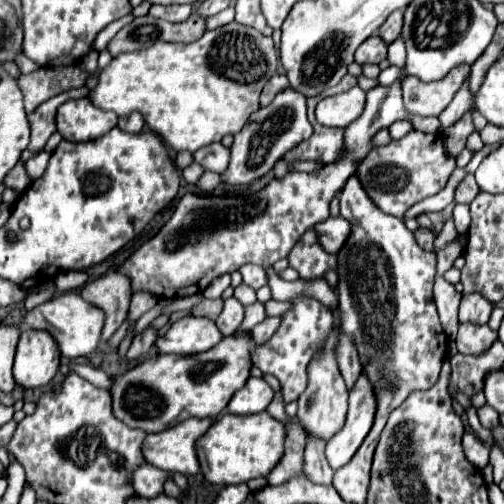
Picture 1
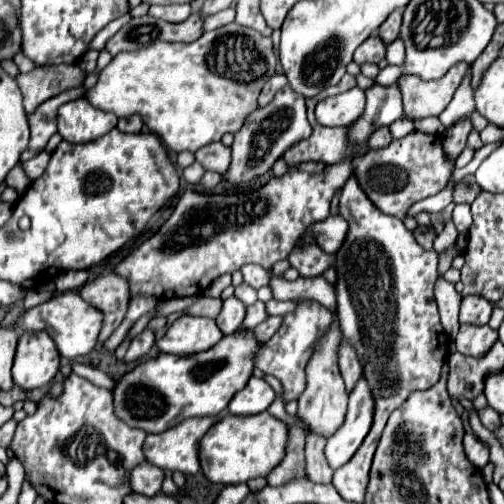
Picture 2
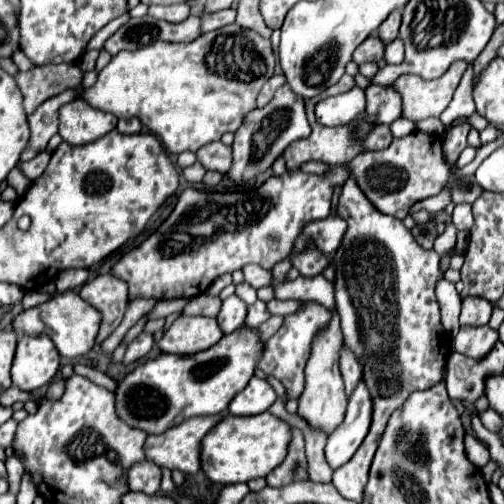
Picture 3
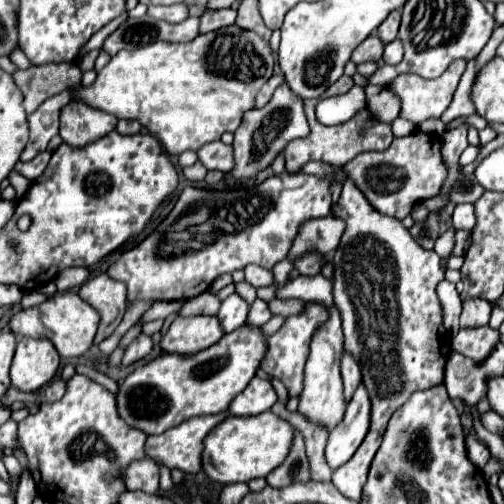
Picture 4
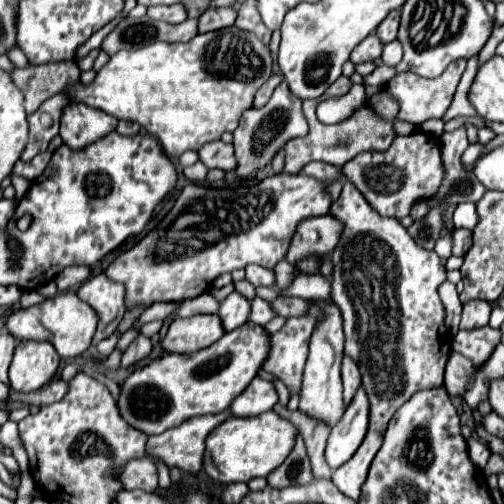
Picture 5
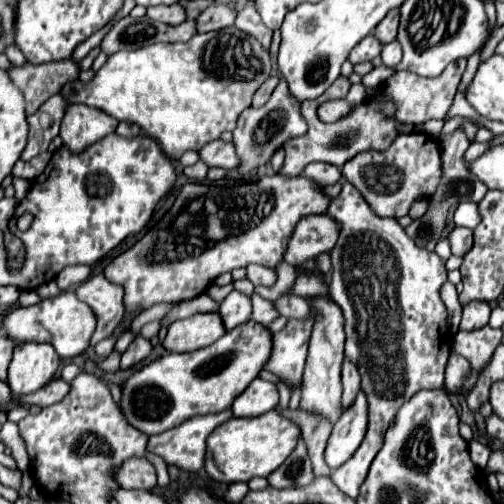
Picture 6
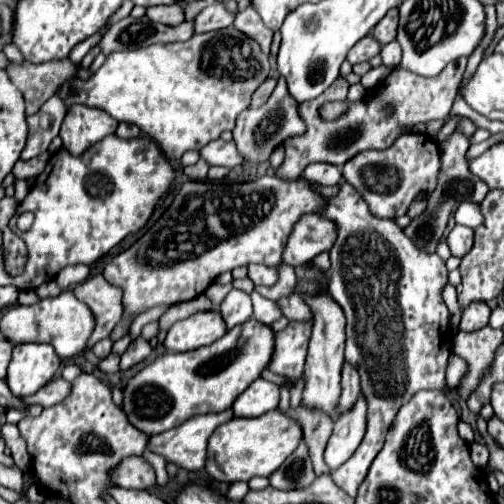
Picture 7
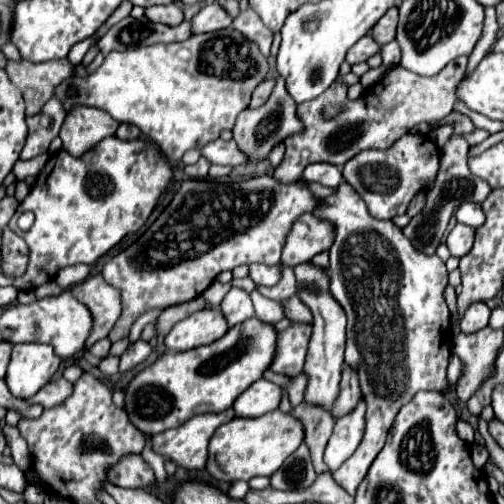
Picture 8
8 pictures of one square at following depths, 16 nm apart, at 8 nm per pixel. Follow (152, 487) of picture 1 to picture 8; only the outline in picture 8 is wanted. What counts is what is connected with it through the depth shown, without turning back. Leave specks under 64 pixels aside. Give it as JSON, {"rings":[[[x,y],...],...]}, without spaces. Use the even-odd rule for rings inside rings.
{"rings":[[[140,454],[122,456],[116,464],[108,468],[106,476],[108,476],[108,482],[122,488],[144,488],[154,482],[154,472],[142,460]]]}

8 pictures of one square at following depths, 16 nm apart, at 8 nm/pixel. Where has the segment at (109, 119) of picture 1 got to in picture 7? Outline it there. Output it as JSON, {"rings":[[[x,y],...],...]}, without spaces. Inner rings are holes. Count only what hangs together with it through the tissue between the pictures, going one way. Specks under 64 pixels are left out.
{"rings":[[[78,104],[78,108],[68,110],[62,122],[60,138],[70,154],[80,156],[102,138],[114,134],[116,128],[118,122],[112,116],[108,116],[108,112]]]}

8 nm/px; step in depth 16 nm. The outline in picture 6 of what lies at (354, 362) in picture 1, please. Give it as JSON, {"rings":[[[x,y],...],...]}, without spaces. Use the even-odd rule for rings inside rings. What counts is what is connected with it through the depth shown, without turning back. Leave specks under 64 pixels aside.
{"rings":[[[344,360],[342,366],[342,404],[344,404],[344,412],[348,410],[348,404],[352,404],[352,400],[356,400],[356,392],[360,392],[360,374],[356,370],[356,366],[348,360]]]}

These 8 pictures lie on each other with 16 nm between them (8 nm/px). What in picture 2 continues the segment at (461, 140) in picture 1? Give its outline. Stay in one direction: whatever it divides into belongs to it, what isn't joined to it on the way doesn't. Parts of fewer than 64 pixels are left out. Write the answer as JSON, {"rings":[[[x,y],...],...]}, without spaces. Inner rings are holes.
{"rings":[[[464,118],[462,122],[448,128],[448,138],[446,138],[446,148],[444,148],[444,154],[448,156],[448,160],[456,160],[460,152],[466,148],[466,136],[470,134],[470,130],[472,130],[470,118]]]}

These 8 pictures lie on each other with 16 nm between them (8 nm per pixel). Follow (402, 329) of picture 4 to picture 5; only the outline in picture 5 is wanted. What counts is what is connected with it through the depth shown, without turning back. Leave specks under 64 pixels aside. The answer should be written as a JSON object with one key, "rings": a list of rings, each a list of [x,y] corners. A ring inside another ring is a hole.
{"rings":[[[348,180],[344,182],[338,200],[330,204],[328,214],[344,224],[340,240],[332,252],[332,300],[344,316],[346,356],[360,366],[362,388],[366,390],[370,400],[370,424],[366,438],[354,452],[352,460],[334,470],[332,480],[340,492],[358,500],[360,486],[366,480],[368,468],[382,446],[384,432],[396,410],[404,402],[408,402],[414,392],[426,388],[440,388],[440,384],[444,386],[444,368],[450,356],[452,334],[444,322],[446,310],[438,296],[438,288],[442,282],[446,282],[446,268],[438,254],[420,248],[396,218],[376,216],[376,212],[372,212],[360,192],[356,192],[356,186]]]}

